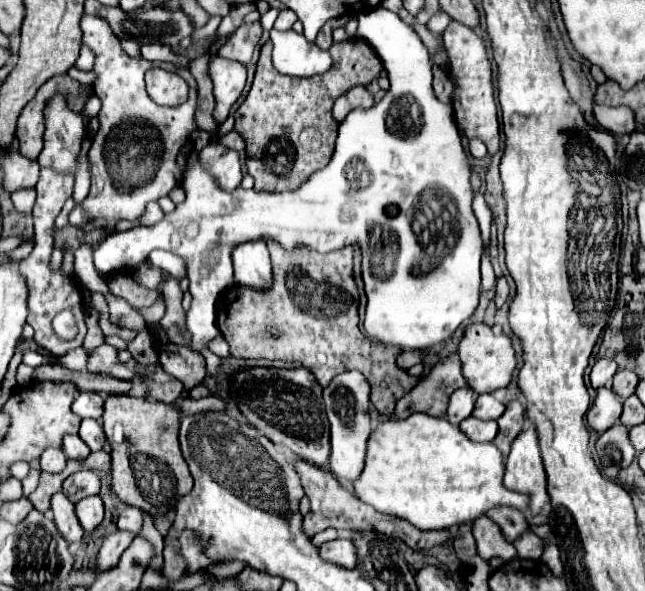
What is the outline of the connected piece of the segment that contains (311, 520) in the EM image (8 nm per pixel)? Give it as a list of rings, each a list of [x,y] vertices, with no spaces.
[[[295,458],[293,460],[293,466],[297,468],[299,476],[301,476],[301,484],[303,484],[303,490],[305,494],[309,496],[311,500],[311,512],[303,518],[303,532],[309,534],[309,536],[315,536],[317,532],[333,526],[337,530],[365,530],[365,528],[377,528],[379,532],[385,532],[389,536],[395,536],[395,538],[401,538],[407,546],[411,546],[413,550],[429,550],[437,544],[443,544],[445,540],[453,538],[453,532],[449,530],[441,530],[441,532],[421,532],[417,530],[415,526],[411,526],[409,522],[401,520],[401,518],[393,518],[389,514],[383,514],[383,512],[377,512],[375,508],[363,504],[361,500],[357,500],[357,496],[353,496],[353,492],[349,488],[345,488],[331,472],[307,462],[307,460],[301,460],[301,458]]]

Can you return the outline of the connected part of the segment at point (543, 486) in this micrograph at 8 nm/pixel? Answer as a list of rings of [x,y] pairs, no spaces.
[[[535,428],[521,432],[511,444],[511,452],[505,462],[503,482],[505,488],[529,496],[531,514],[539,514],[539,510],[545,504],[549,504],[547,476],[545,476]]]

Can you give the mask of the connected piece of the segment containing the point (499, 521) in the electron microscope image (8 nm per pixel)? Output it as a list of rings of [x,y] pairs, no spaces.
[[[493,508],[493,512],[485,512],[485,516],[501,528],[507,542],[513,542],[521,532],[527,530],[527,520],[523,512],[515,508]]]

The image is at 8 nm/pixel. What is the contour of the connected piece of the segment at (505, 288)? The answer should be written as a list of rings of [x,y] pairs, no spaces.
[[[501,276],[501,278],[497,278],[497,286],[495,286],[495,304],[497,304],[497,308],[501,308],[505,304],[507,296],[509,296],[509,284]]]

